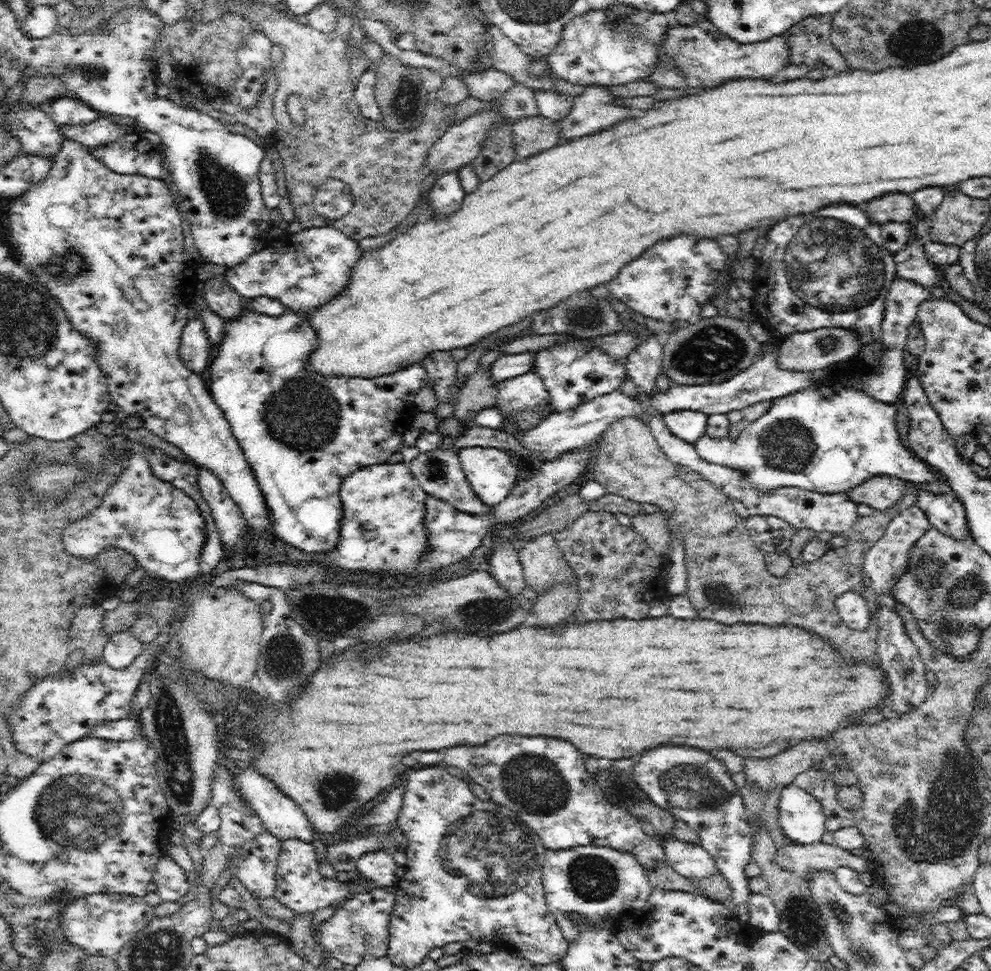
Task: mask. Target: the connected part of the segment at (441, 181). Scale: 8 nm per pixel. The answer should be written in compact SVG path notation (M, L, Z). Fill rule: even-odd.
M449 172L430 182L428 205L432 207L434 217L445 219L446 215L451 215L461 207L465 195L458 173Z

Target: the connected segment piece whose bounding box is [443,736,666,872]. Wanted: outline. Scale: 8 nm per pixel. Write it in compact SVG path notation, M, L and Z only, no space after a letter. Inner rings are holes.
M500 736L490 740L484 750L482 746L476 746L474 752L466 746L448 748L443 763L463 770L483 786L492 802L516 812L521 821L537 832L548 851L587 845L614 848L630 852L647 872L666 863L665 838L647 836L639 819L606 796L602 786L590 778L594 775L586 772L582 756L568 740L550 738L548 750L538 750L540 744L538 738ZM548 762L556 766L550 768Z

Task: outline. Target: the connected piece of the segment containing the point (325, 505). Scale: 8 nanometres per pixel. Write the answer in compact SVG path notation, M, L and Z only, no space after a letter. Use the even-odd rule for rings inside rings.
M249 307L232 320L225 321L225 333L219 344L218 356L210 368L210 387L212 399L215 404L224 412L224 416L231 427L233 436L238 441L242 453L247 458L252 473L260 485L260 491L263 493L264 501L268 506L268 519L272 523L272 531L275 538L291 544L300 550L307 552L315 552L316 554L326 554L330 550L336 548L338 540L340 540L340 528L342 516L344 516L343 503L340 497L340 484L344 478L348 478L352 472L372 466L372 464L384 464L388 462L390 456L399 455L398 452L403 446L402 437L404 433L413 428L412 423L418 412L418 406L414 403L416 394L422 387L430 385L427 371L424 369L423 362L417 362L410 367L394 372L392 375L380 376L378 378L328 378L322 374L314 374L314 372L306 372L304 364L306 358L310 356L310 352L316 350L316 334L310 328L310 324L306 322L306 318L300 314L294 314L292 310L286 310L280 316L270 316L269 314L257 313Z

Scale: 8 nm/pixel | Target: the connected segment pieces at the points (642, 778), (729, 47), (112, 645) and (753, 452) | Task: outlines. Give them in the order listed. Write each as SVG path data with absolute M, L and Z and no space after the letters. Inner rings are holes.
M660 746L654 750L648 750L642 754L640 762L634 766L634 780L644 789L644 792L654 804L671 812L677 820L682 820L690 825L700 836L700 844L710 857L716 861L716 867L732 889L731 910L740 925L748 926L749 923L749 898L752 894L749 888L749 879L744 874L746 865L752 858L753 834L752 820L745 809L740 788L732 781L729 772L726 772L724 764L716 758L712 758L708 752L688 746Z
M703 17L692 26L681 26L669 28L664 36L664 42L660 44L660 52L658 52L658 62L654 66L654 72L644 78L648 82L654 82L659 88L688 88L697 89L712 88L716 84L724 84L730 78L762 78L762 80L770 80L780 68L788 65L788 56L790 53L788 48L788 36L790 33L786 31L783 35L774 35L768 40L762 42L742 44L732 38L721 33L710 20Z
M131 629L116 632L109 635L108 643L104 646L103 661L112 668L128 668L138 658L143 647Z
M839 374L836 378L831 378L832 387L811 387L801 392L794 392L794 394L789 396L782 396L780 399L774 399L772 406L761 418L758 418L755 422L747 423L747 427L740 432L737 438L731 440L729 436L726 436L726 438L711 438L705 435L694 443L695 449L698 451L702 460L706 460L712 464L721 464L722 466L743 472L748 482L750 482L756 490L760 491L760 493L771 492L775 490L774 488L780 488L780 486L797 486L804 490L820 492L822 494L848 493L851 490L850 488L854 488L854 486L866 482L866 480L872 478L872 476L896 476L902 480L914 483L932 482L934 480L934 473L930 471L930 465L900 442L900 436L896 429L897 408L894 407L893 404L882 403L880 400L868 397L866 393L846 389L842 379L842 376Z

